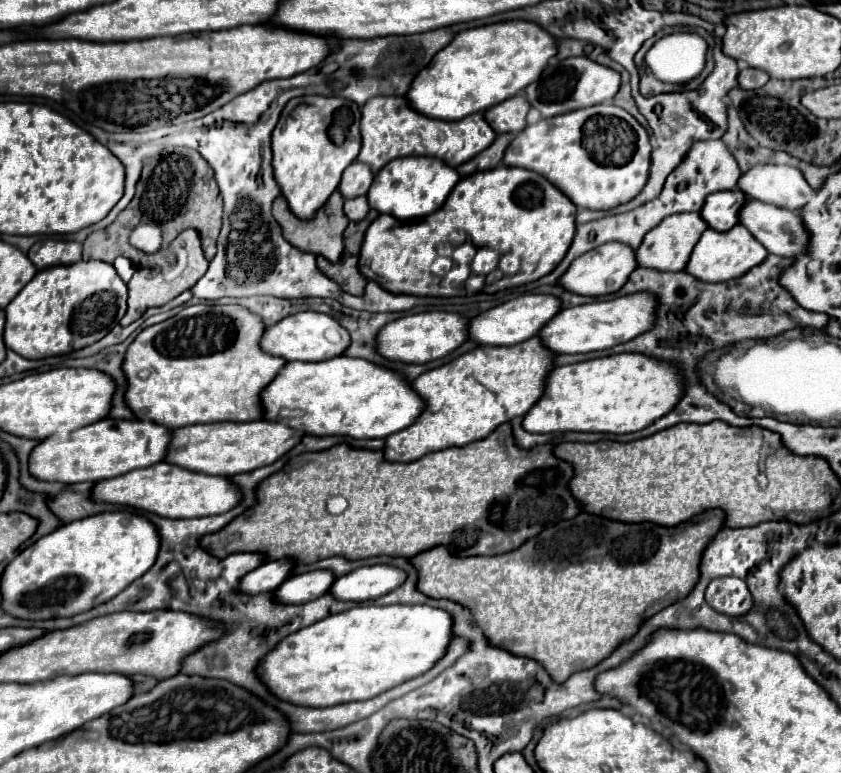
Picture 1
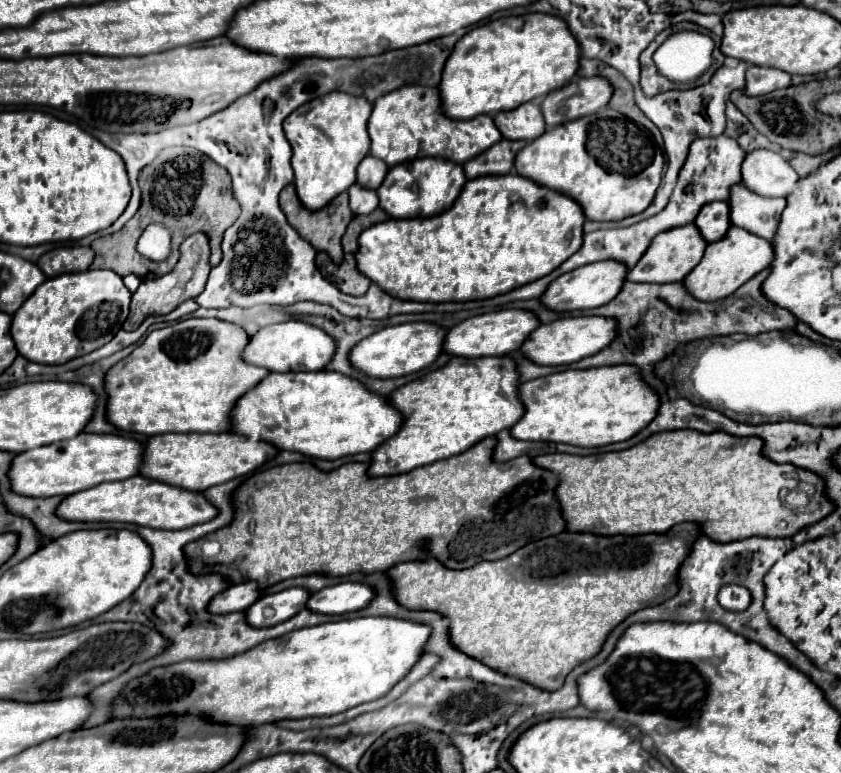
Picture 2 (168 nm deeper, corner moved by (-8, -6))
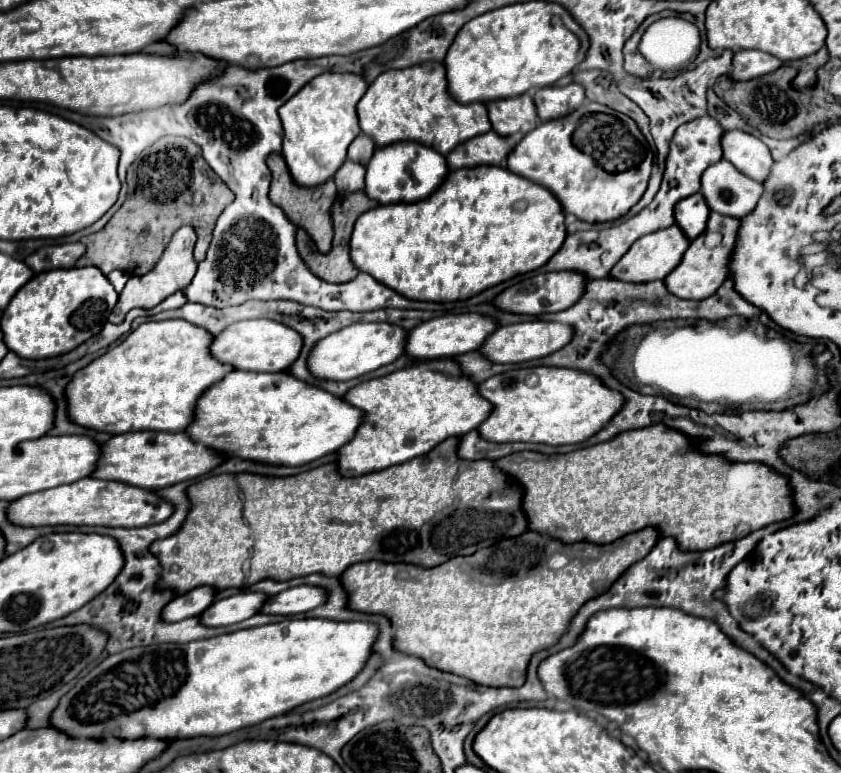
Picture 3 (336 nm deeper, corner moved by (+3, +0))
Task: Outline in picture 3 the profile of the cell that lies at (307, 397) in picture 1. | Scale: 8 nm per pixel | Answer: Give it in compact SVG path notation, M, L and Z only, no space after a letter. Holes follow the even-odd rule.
M233 370L221 382L211 386L197 402L195 420L185 430L195 442L223 452L225 456L239 456L245 460L257 460L265 464L303 466L321 456L337 452L341 446L351 442L355 430L363 422L363 410L345 402L323 388L307 384L289 372L245 372Z

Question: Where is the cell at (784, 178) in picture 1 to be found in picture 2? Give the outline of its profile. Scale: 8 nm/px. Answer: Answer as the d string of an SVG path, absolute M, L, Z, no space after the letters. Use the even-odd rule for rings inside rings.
M758 148L746 154L742 164L742 182L760 196L790 196L798 182L794 168L778 154Z

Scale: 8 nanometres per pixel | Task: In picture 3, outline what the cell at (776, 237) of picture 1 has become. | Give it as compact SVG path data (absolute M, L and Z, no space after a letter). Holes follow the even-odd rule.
M721 160L703 172L701 194L707 198L711 210L733 218L745 218L763 196L763 184L735 170L731 162Z

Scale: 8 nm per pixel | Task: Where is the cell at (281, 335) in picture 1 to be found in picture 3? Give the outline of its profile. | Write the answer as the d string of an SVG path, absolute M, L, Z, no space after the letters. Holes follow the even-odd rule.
M243 320L227 326L223 334L215 336L211 352L219 362L231 364L237 370L255 370L255 372L281 372L287 370L295 358L299 358L303 348L303 336L289 326L283 326L275 320Z

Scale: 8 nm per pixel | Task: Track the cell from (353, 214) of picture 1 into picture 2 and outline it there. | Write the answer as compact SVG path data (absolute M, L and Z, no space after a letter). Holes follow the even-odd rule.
M352 184L348 194L350 194L350 208L354 214L370 214L378 206L378 196L370 188L362 188L360 184Z

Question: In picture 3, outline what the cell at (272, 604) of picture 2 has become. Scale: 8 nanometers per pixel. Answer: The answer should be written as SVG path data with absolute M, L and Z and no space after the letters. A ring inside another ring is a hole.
M239 592L231 598L217 600L215 604L211 604L211 610L203 612L201 618L207 626L229 626L259 614L265 602L267 594L263 592Z

